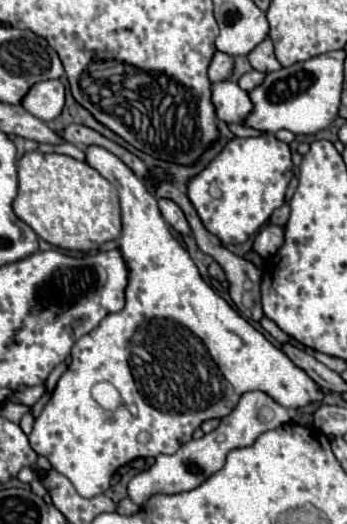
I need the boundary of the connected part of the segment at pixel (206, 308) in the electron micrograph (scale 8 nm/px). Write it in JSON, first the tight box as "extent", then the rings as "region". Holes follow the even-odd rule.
{"extent":[29,146,323,498],"region":[[[87,146],[83,152],[85,162],[107,178],[119,192],[123,222],[119,246],[129,266],[129,286],[125,290],[127,302],[121,312],[109,314],[95,330],[75,342],[71,350],[71,364],[59,378],[49,402],[41,410],[41,416],[35,420],[29,442],[39,456],[47,456],[53,468],[71,480],[83,498],[93,498],[109,488],[111,476],[117,468],[133,462],[135,458],[173,454],[191,440],[201,422],[227,416],[241,394],[249,390],[263,390],[275,402],[291,410],[309,402],[319,402],[323,392],[301,368],[265,340],[261,332],[257,332],[203,282],[187,250],[171,234],[157,208],[157,198],[147,192],[143,180],[119,158],[115,158],[115,154],[103,150],[101,146]],[[101,380],[111,382],[121,392],[123,400],[133,402],[137,406],[137,416],[131,416],[125,408],[105,412],[91,398],[93,384]]]}

